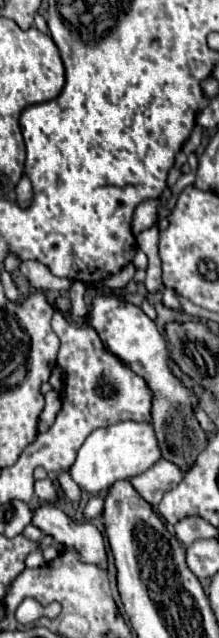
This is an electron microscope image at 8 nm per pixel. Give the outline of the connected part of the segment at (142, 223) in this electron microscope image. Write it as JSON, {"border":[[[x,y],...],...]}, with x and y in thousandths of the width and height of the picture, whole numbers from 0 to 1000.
{"border":[[[680,312],[626,321],[607,334],[607,365],[635,368],[653,359],[680,359],[717,340],[717,312]]]}

